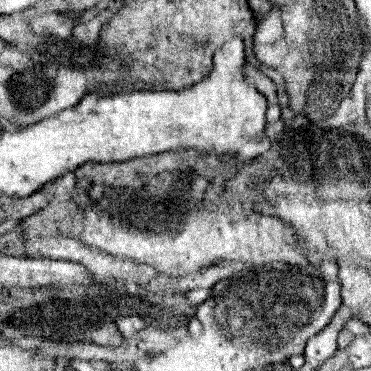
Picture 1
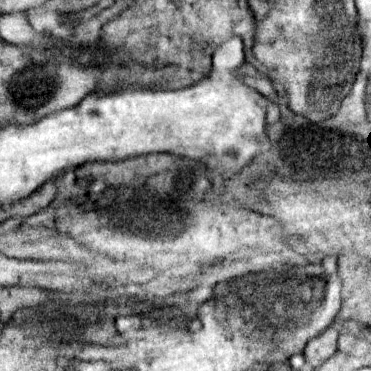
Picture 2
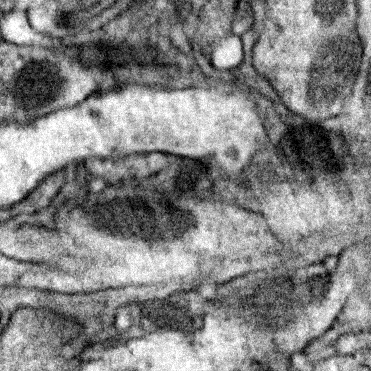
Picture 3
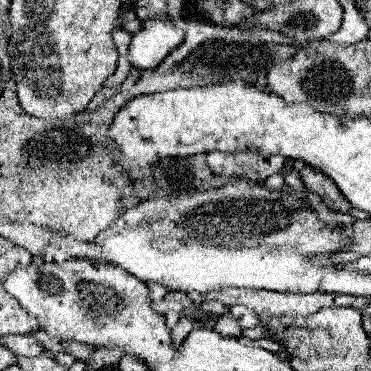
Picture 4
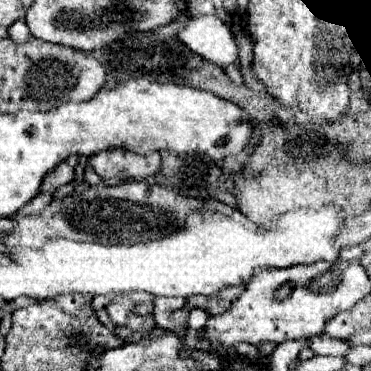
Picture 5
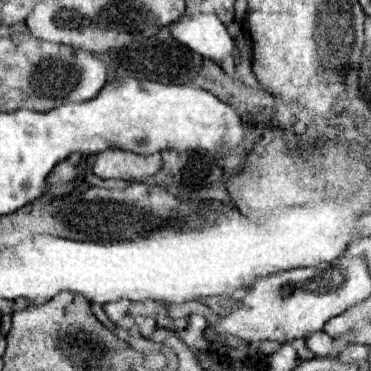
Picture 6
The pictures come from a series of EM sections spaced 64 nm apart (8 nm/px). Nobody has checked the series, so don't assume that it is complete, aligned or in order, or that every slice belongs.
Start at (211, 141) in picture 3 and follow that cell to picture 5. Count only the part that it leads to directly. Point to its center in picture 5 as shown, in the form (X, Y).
(0, 165)

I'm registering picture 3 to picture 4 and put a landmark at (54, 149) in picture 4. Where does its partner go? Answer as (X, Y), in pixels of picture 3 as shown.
(316, 149)

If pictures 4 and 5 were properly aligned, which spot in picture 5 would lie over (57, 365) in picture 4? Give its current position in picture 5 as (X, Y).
(313, 365)

